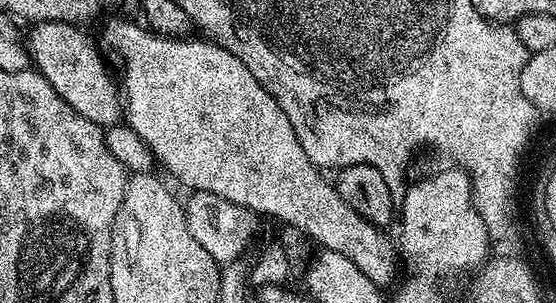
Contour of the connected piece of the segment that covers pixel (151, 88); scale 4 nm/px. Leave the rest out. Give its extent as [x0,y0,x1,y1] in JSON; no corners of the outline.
[103,19,397,285]

